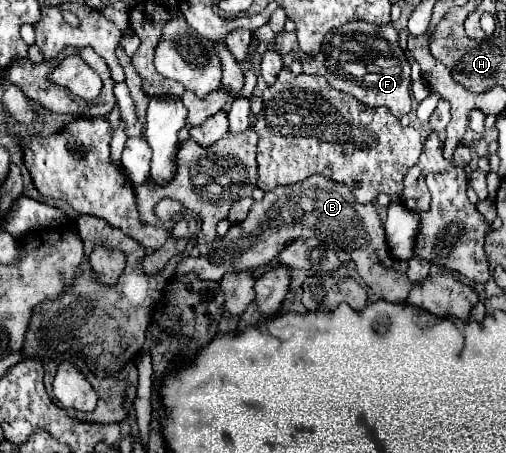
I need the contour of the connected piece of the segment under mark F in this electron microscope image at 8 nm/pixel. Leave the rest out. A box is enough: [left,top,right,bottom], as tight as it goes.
[303,22,411,118]

